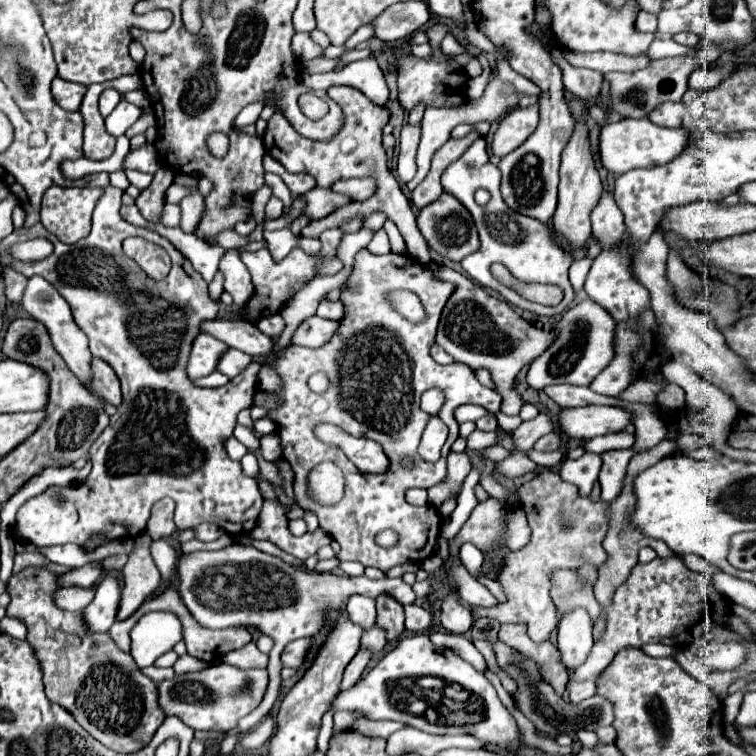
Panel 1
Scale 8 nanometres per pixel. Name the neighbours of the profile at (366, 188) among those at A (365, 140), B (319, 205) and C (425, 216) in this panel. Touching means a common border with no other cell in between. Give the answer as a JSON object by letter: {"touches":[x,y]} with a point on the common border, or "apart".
{"A":{"touches":[361,178]},"B":{"touches":[340,194]},"C":"apart"}

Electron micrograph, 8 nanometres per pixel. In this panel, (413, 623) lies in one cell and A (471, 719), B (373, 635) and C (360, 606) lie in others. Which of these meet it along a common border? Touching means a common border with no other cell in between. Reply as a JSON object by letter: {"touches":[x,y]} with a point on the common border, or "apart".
{"A":{"touches":[418,632]},"B":"apart","C":"apart"}

